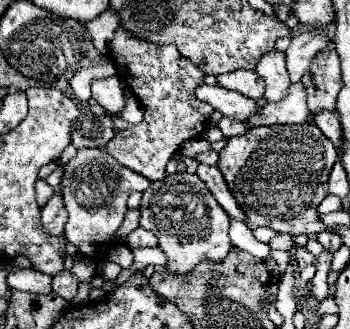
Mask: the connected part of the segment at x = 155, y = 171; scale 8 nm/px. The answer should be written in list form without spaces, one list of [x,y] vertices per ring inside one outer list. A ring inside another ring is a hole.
[[[124,28],[116,30],[110,58],[114,58],[112,62],[118,68],[120,80],[126,82],[134,96],[144,104],[144,120],[138,126],[120,130],[112,142],[108,142],[106,150],[122,166],[148,180],[162,180],[166,178],[166,164],[180,144],[200,136],[208,126],[206,122],[212,114],[212,106],[194,96],[196,86],[204,84],[204,74],[198,66],[186,64],[174,45],[155,45],[132,38]]]

